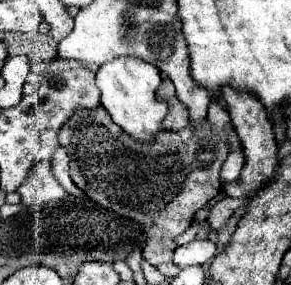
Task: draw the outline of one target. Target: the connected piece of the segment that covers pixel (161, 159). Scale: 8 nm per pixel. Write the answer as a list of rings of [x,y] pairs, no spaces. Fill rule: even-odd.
[[[97,108],[95,112],[79,110],[61,128],[59,142],[63,144],[63,148],[71,158],[69,176],[75,182],[75,186],[81,188],[93,202],[101,204],[105,210],[119,212],[119,216],[125,216],[143,226],[145,230],[143,256],[153,266],[159,262],[169,262],[173,258],[175,250],[173,240],[191,226],[197,210],[201,210],[205,204],[209,204],[215,196],[221,194],[219,170],[227,156],[227,144],[213,134],[213,126],[207,120],[201,124],[189,122],[189,126],[183,128],[181,132],[169,130],[159,132],[153,144],[139,144],[139,140],[133,140],[127,132],[121,132],[121,128],[113,124],[105,108]]]

